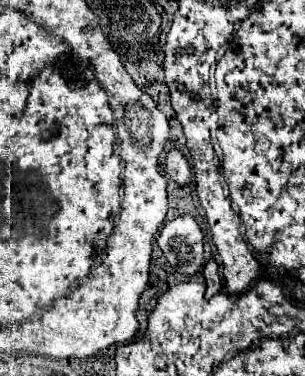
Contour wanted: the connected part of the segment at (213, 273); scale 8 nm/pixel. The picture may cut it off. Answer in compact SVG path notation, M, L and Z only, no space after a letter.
M209 258L203 266L203 276L205 276L205 282L207 282L207 292L205 292L205 298L211 298L213 294L217 294L221 290L221 278L219 278L219 266L213 258Z

